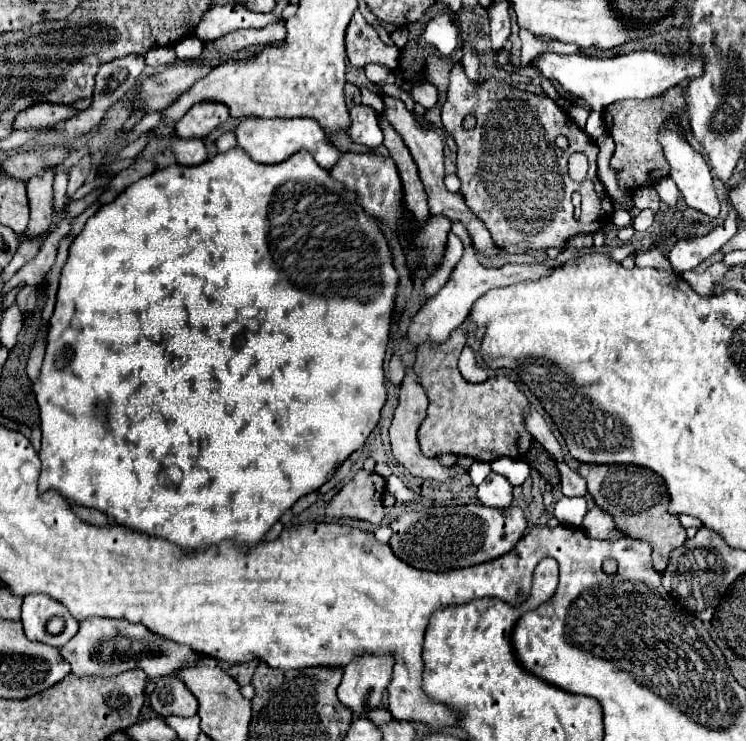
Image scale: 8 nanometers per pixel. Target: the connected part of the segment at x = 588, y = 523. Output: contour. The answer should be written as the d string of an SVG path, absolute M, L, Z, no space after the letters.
M599 507L591 509L581 525L583 531L587 531L589 537L593 539L605 539L605 541L614 541L621 537L621 531L615 527L615 522L611 515L607 515L605 511L601 511Z

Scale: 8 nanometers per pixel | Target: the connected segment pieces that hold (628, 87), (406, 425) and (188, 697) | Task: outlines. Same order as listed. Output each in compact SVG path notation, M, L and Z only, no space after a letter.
M633 51L609 59L543 53L535 57L531 65L537 67L547 79L557 81L567 93L585 99L591 111L599 111L621 99L651 99L667 91L667 87L679 85L683 79L691 79L695 75L701 75L703 71L701 63L693 59L689 53L675 53L675 57L665 57L659 51Z
M409 371L401 383L399 389L399 405L395 409L395 417L391 421L391 429L389 429L389 437L391 437L391 449L393 449L393 457L415 477L421 479L437 479L439 482L444 482L449 478L449 469L441 467L437 459L433 457L425 457L421 453L419 447L419 439L417 439L417 431L425 419L425 411L427 411L427 397L425 391L421 389L419 381L415 379L415 373Z
M177 675L161 677L155 691L149 695L149 701L159 717L193 717L197 713L197 699Z

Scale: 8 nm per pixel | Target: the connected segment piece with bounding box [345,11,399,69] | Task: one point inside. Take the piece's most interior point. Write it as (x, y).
(363, 45)

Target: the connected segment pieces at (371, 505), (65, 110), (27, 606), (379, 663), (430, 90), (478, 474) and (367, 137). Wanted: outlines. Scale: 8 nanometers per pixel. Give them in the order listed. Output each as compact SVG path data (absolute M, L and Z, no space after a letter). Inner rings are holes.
M359 469L355 477L343 485L343 489L329 501L325 513L331 517L355 517L363 519L369 523L381 523L385 517L385 507L383 507L383 495L385 495L385 479L377 475L377 481L373 479L373 473Z
M43 103L39 107L31 107L29 111L23 111L15 117L15 127L17 129L27 129L27 127L51 127L59 121L65 121L73 117L75 111L71 107L55 107L49 103Z
M27 595L23 599L21 623L25 627L27 639L47 643L51 647L63 647L77 633L77 627L79 627L79 623L75 619L71 619L67 607L63 607L61 603L55 603L55 599L47 597L47 595ZM55 615L65 619L65 629L59 635L47 633L47 627L45 627L47 621Z
M359 655L343 673L337 697L353 713L369 713L381 705L383 693L391 681L393 655Z
M423 83L421 87L413 87L409 93L413 95L413 99L415 99L419 105L423 105L423 107L427 107L427 109L431 109L431 107L437 103L437 89L435 89L435 85L431 85L431 83Z
M475 461L467 473L469 473L469 477L471 477L473 485L479 485L479 483L489 475L489 471L491 471L491 465L489 465L489 463Z
M355 105L351 111L351 129L349 129L349 137L359 143L365 145L369 149L375 149L383 143L383 131L379 127L379 113L373 107L367 105Z

